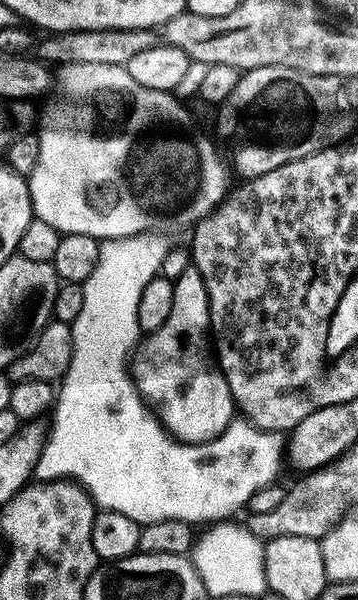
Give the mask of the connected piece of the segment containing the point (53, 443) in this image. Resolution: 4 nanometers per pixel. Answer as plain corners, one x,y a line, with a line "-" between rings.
145,232
129,238
101,241
98,264
82,283
82,312
78,314
78,320
70,323
72,363
62,379
54,403
56,427
39,451
34,474
40,480
69,476
92,495
100,510
122,512
130,516
130,520
141,524
163,518
228,518
235,510
243,511
254,492
277,481
276,472
280,462
282,466
282,451
286,442
279,433
259,430
247,420
233,420
210,442
181,444
169,435
141,402
130,379
128,365
142,334
138,324
142,288
146,288
146,284
160,274
160,265
170,248
170,242
156,233

